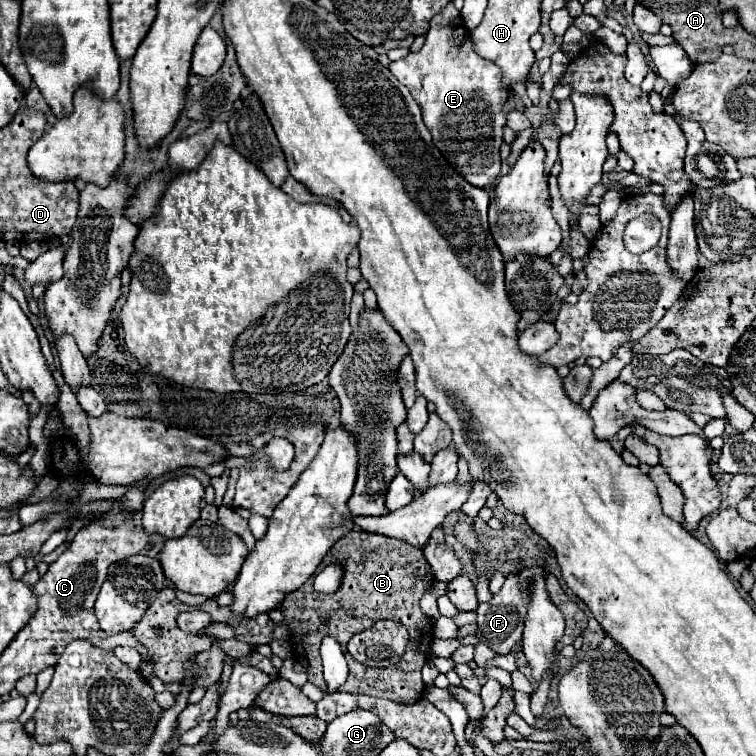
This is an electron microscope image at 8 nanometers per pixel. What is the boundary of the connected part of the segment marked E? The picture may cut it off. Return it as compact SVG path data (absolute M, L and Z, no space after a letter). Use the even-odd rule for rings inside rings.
M449 3L441 13L431 19L425 45L419 53L407 55L403 61L391 63L389 71L419 103L423 121L433 135L437 149L445 151L445 159L475 187L489 187L501 171L499 147L503 143L503 127L507 113L515 109L515 95L503 87L503 75L495 63L475 55L467 27L459 19L459 11ZM455 71L455 79L451 73Z

